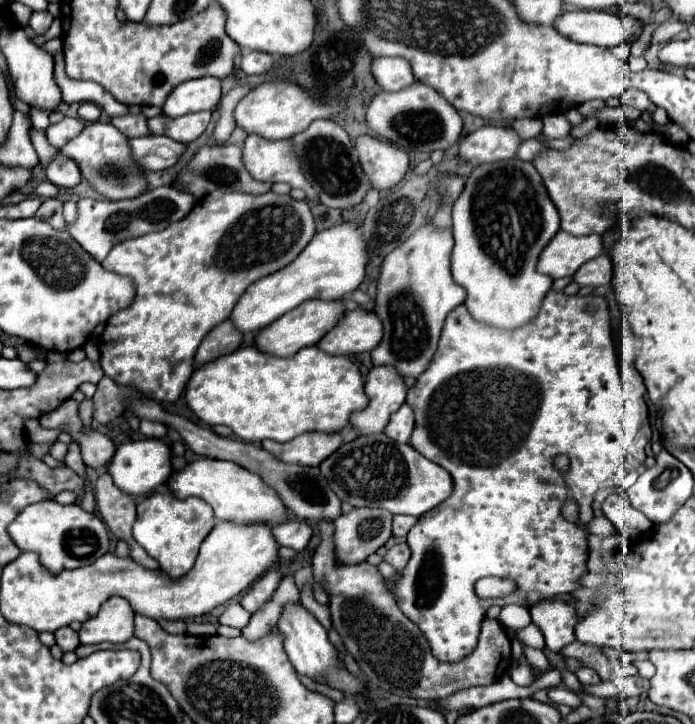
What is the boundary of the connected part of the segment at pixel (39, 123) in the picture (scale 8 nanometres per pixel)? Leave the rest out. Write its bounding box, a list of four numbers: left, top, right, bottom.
[31,108,49,132]

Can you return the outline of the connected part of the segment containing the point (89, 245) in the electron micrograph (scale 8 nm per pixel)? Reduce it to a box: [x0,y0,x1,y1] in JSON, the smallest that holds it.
[67,186,195,262]

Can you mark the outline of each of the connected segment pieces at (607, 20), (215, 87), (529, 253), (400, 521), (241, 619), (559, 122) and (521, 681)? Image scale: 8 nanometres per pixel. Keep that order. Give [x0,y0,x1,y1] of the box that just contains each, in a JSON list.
[[557,12,645,48],[161,78,221,118],[451,156,559,330],[393,516,417,536],[218,603,251,628],[543,114,571,138],[509,664,534,686]]

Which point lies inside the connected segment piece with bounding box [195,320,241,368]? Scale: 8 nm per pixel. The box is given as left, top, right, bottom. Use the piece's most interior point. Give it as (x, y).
(223, 339)

